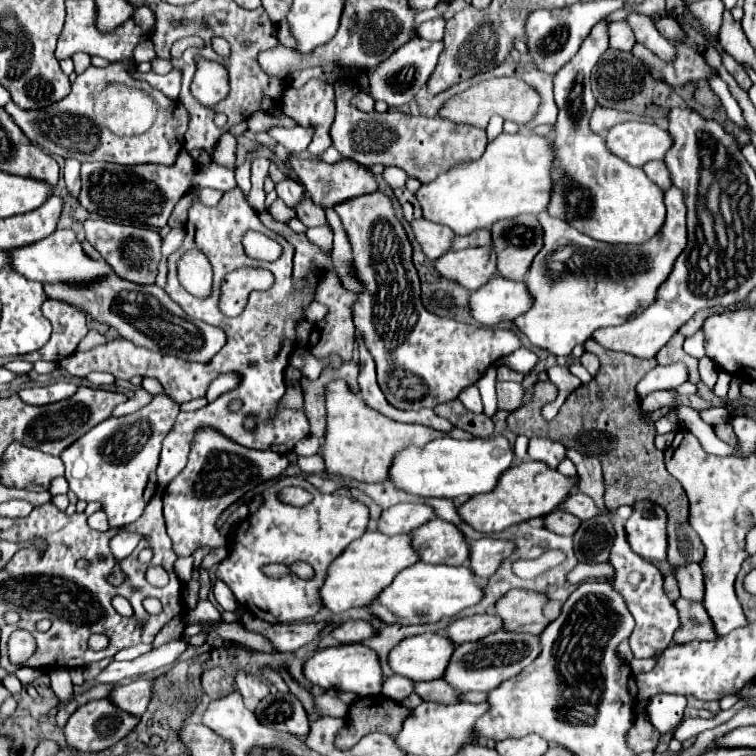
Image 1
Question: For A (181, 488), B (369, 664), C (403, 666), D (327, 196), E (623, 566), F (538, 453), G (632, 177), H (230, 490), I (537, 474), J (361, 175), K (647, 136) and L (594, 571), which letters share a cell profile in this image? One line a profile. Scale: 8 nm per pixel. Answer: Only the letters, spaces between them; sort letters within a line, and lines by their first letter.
A H
B
C
D J
E
F
G
I
K
L

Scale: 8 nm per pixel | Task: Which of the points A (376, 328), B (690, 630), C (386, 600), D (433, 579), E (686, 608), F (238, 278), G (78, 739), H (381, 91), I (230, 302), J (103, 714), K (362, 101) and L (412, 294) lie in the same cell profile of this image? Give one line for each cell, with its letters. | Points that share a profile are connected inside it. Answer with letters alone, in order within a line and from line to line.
A L
B E
C D
F I
G J
H
K

